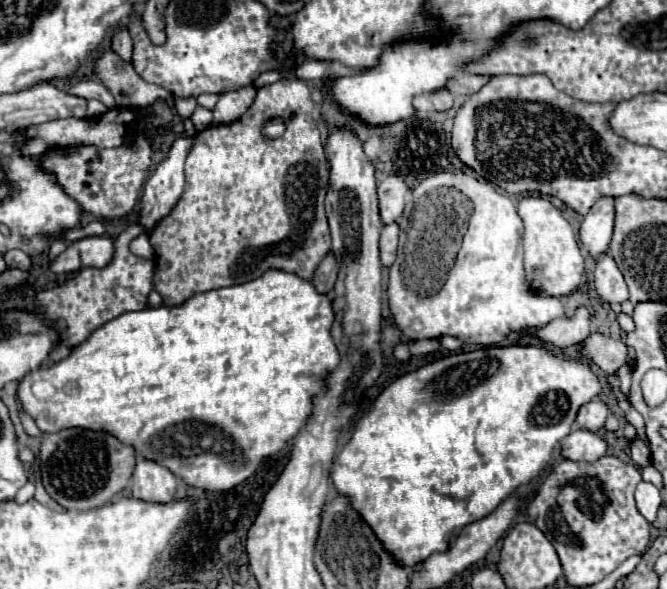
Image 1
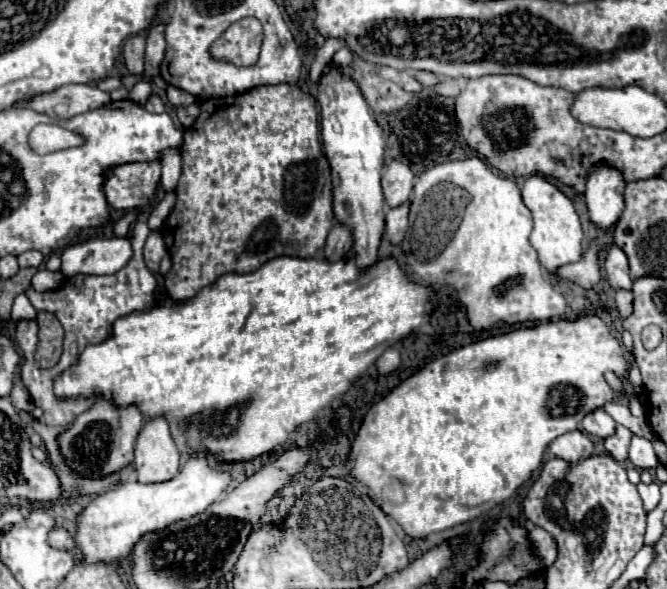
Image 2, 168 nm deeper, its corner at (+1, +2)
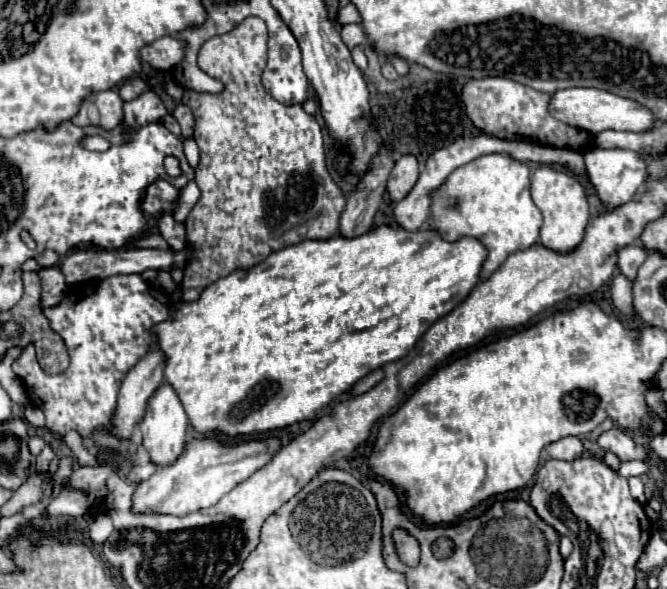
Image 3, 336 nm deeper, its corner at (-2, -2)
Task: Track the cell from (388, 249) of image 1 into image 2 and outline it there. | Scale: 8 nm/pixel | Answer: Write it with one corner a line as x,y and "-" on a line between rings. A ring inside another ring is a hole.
410,202
390,208
386,212
386,236
390,238
392,244
398,244
404,240
406,228
408,228
408,212
410,212

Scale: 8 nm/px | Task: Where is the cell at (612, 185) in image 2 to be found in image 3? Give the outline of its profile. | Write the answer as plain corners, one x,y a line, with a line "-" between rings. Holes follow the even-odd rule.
591,150
585,154
585,166
589,174
589,182
593,184
597,198
603,202
607,210
613,210
625,202
631,202
633,196
641,190
645,182
645,158
633,150

